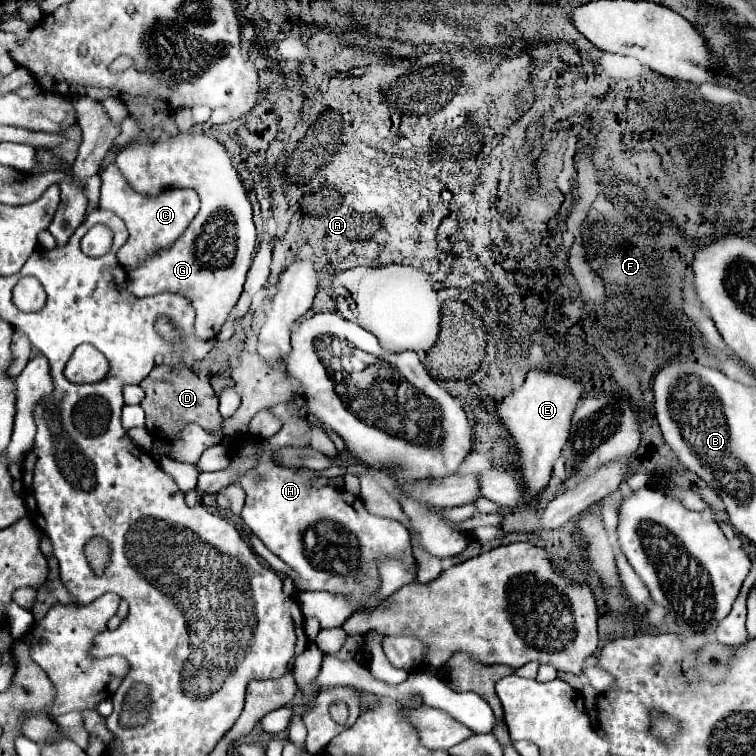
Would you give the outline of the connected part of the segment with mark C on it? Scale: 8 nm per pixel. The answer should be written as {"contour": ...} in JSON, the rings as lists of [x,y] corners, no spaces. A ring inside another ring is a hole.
{"contour":[[[115,163],[107,165],[101,175],[101,199],[99,207],[113,211],[117,217],[121,217],[129,229],[127,243],[119,249],[117,259],[119,263],[129,271],[137,269],[141,263],[145,263],[153,253],[169,249],[179,235],[189,227],[193,217],[199,211],[199,195],[193,189],[167,189],[159,195],[141,195],[137,193],[127,179],[121,175]]]}

